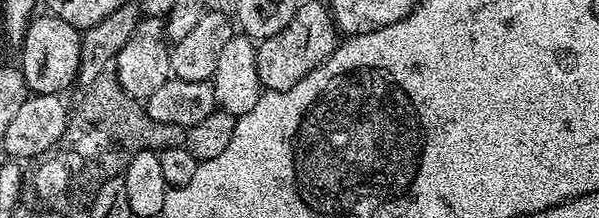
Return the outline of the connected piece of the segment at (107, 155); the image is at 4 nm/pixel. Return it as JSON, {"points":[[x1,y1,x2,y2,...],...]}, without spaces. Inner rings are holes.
{"points":[[101,71,95,74,83,92,76,109,74,105,69,116,70,131,65,131,64,134,68,137,66,143,70,143,70,139,80,139,76,137,76,133,88,133,88,177,100,177,103,181,119,177,139,152,159,151,184,140,183,128,152,119,141,102,126,95,115,72],[96,145,98,149,92,149]]}

